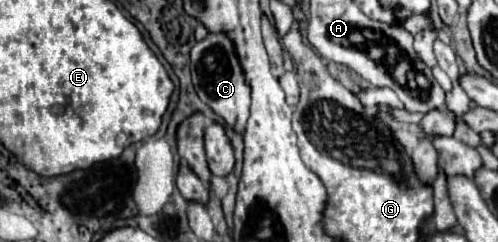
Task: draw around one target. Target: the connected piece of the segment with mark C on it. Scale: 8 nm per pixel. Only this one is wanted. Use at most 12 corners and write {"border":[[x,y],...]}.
{"border":[[227,33],[191,49],[199,99],[235,131],[249,119],[247,85]]}

